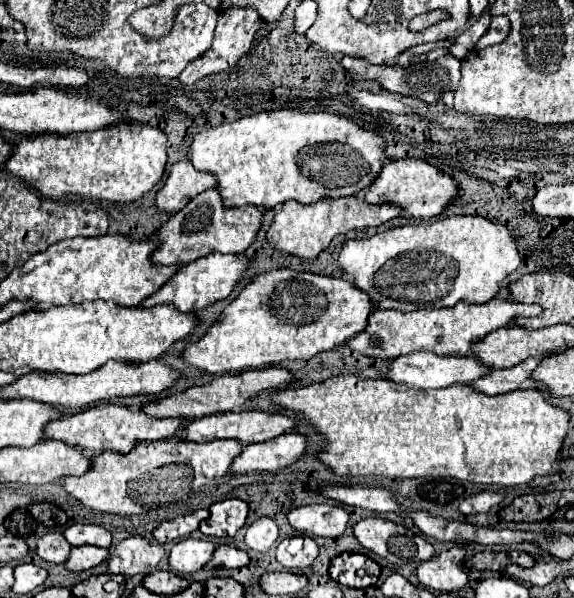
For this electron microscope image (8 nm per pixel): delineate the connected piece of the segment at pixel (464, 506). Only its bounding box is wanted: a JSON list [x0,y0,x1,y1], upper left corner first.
[460,492,504,514]

